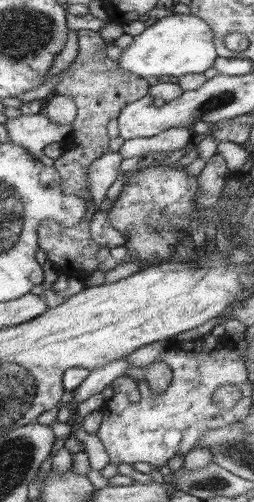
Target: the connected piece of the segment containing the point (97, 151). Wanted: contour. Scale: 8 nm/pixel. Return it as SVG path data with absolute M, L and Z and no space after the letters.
M77 30L77 58L73 60L71 68L65 70L59 76L57 88L55 88L55 96L65 96L73 102L75 106L75 120L71 124L71 132L67 134L67 140L63 142L63 154L59 158L55 158L51 162L51 166L57 170L59 174L59 184L61 184L61 192L67 196L77 196L79 200L85 200L85 216L81 218L81 222L73 228L63 228L61 224L57 224L55 220L47 220L41 224L37 236L39 236L39 248L47 254L47 260L55 262L59 266L61 274L77 274L81 278L85 278L87 270L95 270L97 262L93 260L93 254L97 252L97 244L91 240L91 218L95 214L93 208L93 198L89 194L89 184L87 184L87 168L93 160L97 158L107 158L109 150L107 150L107 132L105 126L109 120L121 116L123 108L127 108L129 104L135 104L139 98L147 96L151 90L151 82L147 82L145 78L137 78L133 74L123 74L119 72L119 64L105 58L105 42L101 40L101 36L97 32L91 30Z

